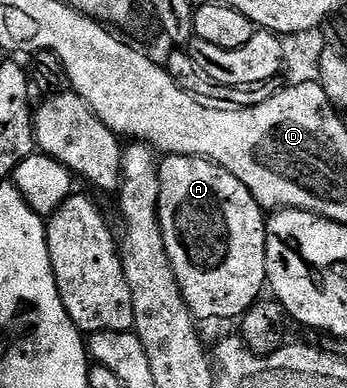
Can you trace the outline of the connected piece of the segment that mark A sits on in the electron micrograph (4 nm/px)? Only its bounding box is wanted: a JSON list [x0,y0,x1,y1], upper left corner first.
[157,156,266,322]

